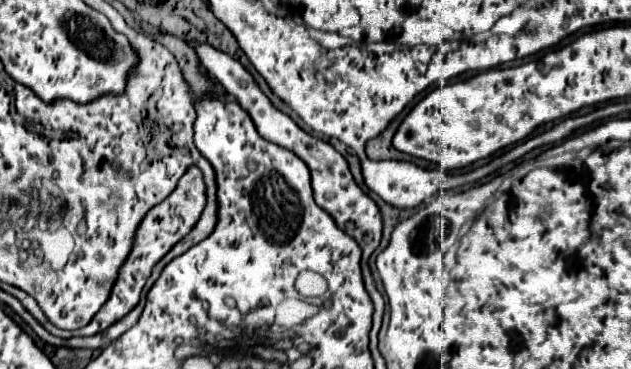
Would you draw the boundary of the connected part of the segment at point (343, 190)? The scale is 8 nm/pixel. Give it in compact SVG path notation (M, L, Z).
M187 42L195 52L197 52L197 58L201 62L201 66L213 76L217 78L223 88L237 98L237 102L249 112L249 116L253 118L255 126L257 126L257 132L269 140L269 142L275 142L291 152L295 152L299 158L303 158L303 162L309 166L311 170L311 184L313 184L313 198L315 202L327 210L337 226L341 230L345 230L349 236L353 236L357 240L357 244L361 246L361 271L363 280L365 280L365 288L375 304L375 314L383 314L383 296L379 294L379 290L375 288L375 280L371 276L371 270L368 266L368 260L373 253L373 250L379 246L381 242L381 232L383 232L383 220L381 220L381 212L379 212L379 206L355 184L353 176L351 176L351 170L347 166L347 160L327 142L307 134L305 130L301 130L287 114L279 112L271 102L269 98L259 90L259 86L255 84L253 76L229 54L209 46L209 44L203 44L203 42Z

